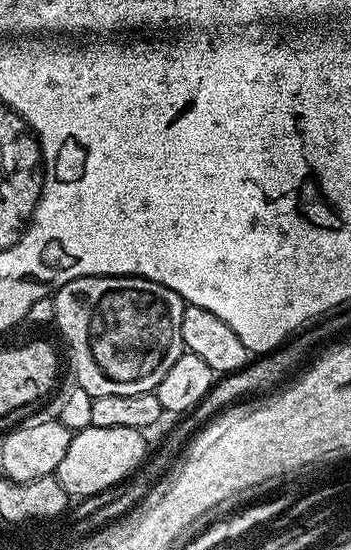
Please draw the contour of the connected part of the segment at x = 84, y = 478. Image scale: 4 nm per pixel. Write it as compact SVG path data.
M91 426L82 431L75 431L70 438L68 454L64 454L56 473L67 497L94 496L97 492L106 491L109 493L115 486L121 485L127 477L137 472L148 455L146 440L142 436L145 435L137 428Z

